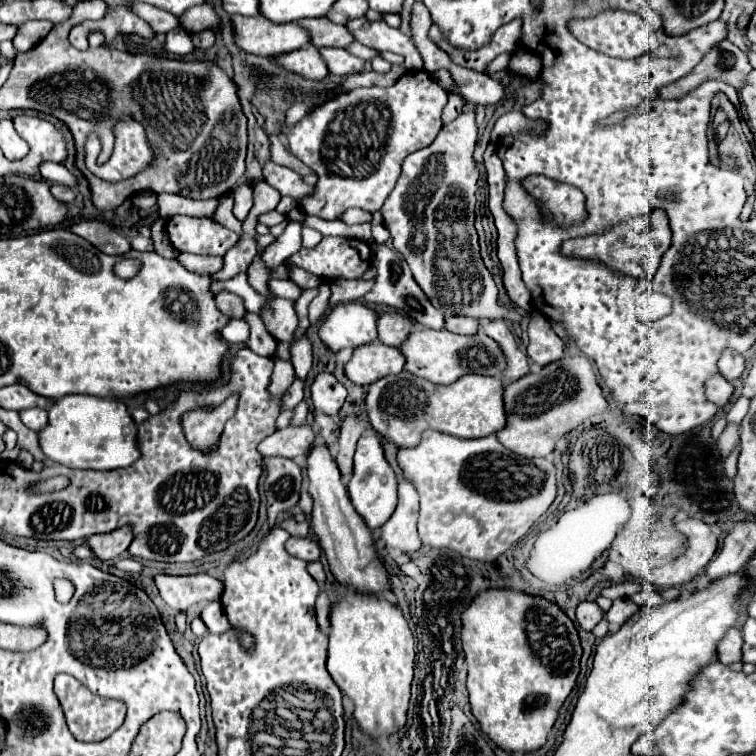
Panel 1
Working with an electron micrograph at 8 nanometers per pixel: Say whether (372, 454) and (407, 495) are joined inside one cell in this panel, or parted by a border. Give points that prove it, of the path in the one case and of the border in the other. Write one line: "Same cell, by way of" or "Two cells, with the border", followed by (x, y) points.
Two cells, with the border (378, 531), (391, 518), (398, 504), (398, 478), (393, 467), (386, 459), (382, 439)

